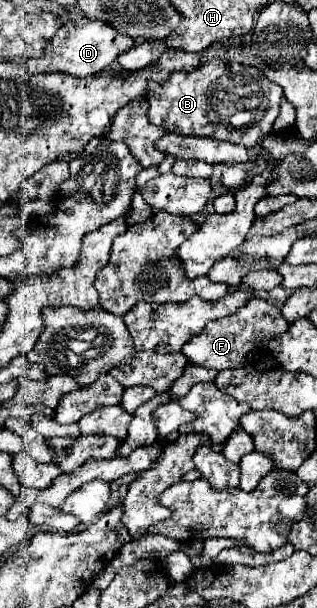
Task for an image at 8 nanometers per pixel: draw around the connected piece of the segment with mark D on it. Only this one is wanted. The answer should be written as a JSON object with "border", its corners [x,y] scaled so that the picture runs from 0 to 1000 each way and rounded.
{"border":[[[268,28],[249,31],[249,35],[211,35],[180,54],[199,54],[199,64],[161,67],[129,97],[91,97],[79,104],[79,120],[85,123],[167,120],[167,117],[199,117],[224,127],[319,123],[325,113],[338,113],[382,87],[407,84],[426,74],[420,64],[369,54],[350,41],[319,38],[319,35],[281,35]]]}

